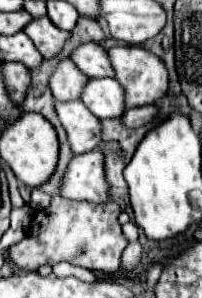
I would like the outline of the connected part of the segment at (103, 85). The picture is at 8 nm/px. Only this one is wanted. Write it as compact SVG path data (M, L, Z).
M90 78L82 90L82 102L96 118L118 118L126 110L122 86L114 78Z

